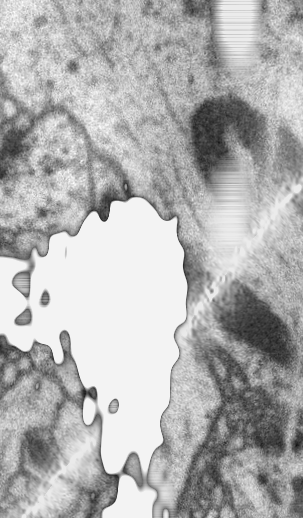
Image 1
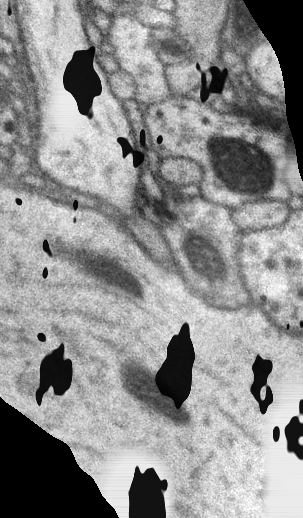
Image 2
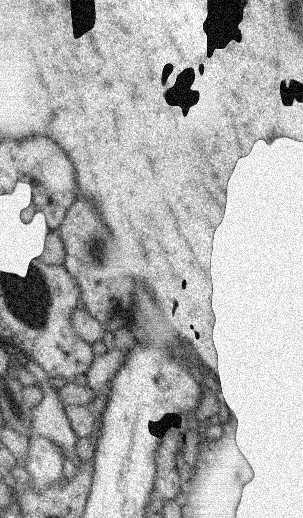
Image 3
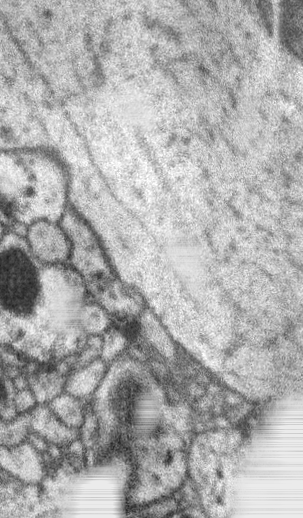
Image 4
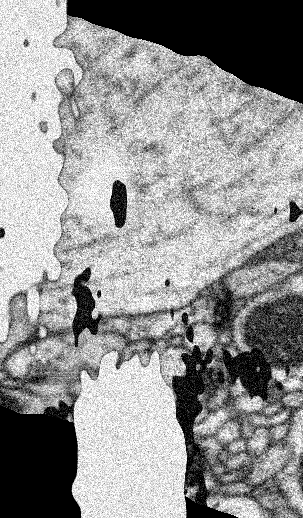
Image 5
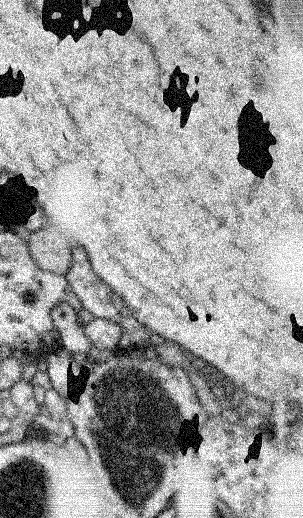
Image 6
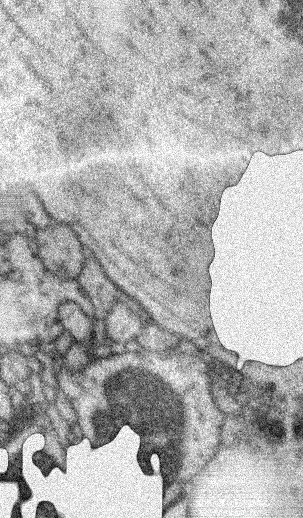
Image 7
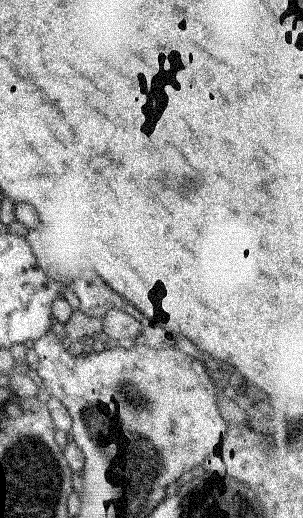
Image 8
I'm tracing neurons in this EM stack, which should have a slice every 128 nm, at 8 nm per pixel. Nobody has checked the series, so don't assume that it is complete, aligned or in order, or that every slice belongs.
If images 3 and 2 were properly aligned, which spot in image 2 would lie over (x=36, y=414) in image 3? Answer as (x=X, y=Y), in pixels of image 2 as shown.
(x=179, y=62)

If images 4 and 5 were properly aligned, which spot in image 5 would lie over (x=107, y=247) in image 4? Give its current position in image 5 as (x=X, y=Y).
(x=129, y=301)

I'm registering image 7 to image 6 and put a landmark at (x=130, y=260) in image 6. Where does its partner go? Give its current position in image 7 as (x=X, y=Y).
(x=138, y=258)

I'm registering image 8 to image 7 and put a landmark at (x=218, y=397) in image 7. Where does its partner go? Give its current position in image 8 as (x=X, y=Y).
(x=210, y=399)

